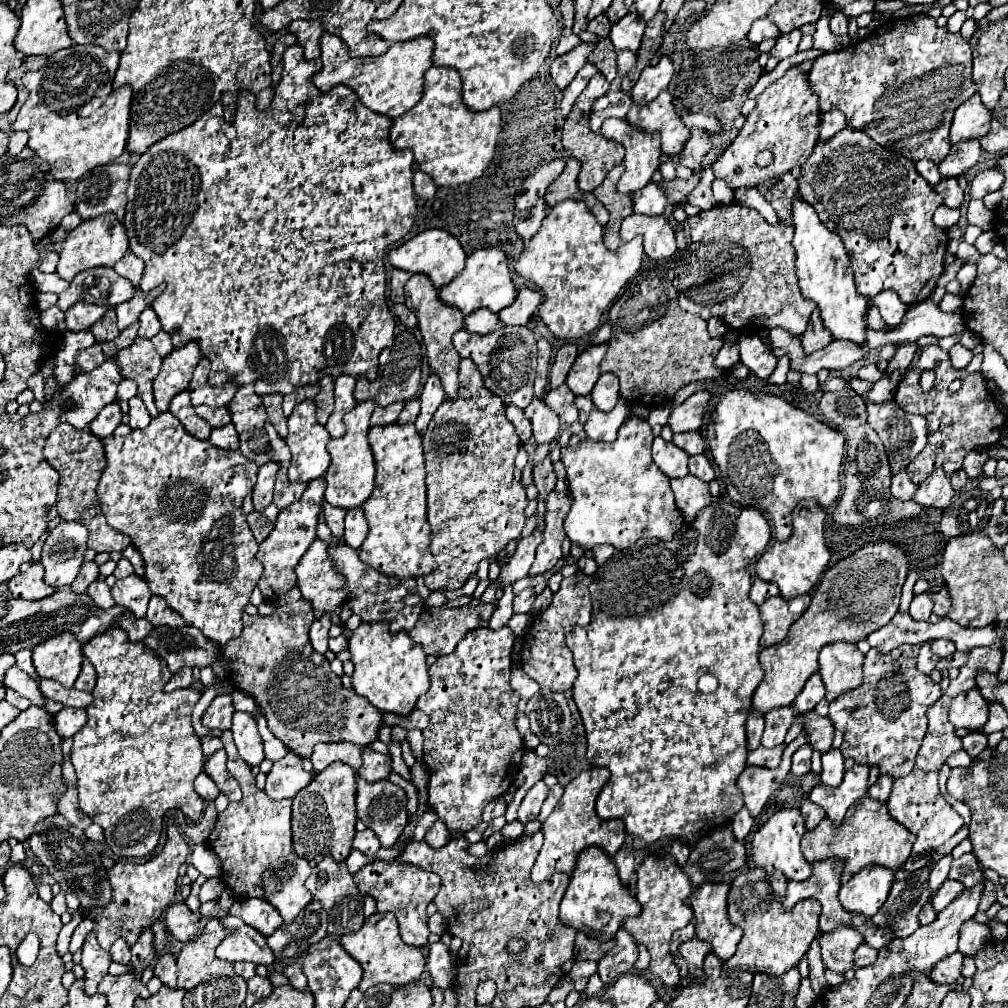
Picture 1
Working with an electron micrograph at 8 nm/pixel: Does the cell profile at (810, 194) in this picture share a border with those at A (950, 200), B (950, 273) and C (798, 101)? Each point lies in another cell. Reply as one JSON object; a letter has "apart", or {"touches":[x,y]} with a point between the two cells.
{"A":{"touches":[939,195]},"B":{"touches":[940,275]},"C":{"touches":[809,155]}}

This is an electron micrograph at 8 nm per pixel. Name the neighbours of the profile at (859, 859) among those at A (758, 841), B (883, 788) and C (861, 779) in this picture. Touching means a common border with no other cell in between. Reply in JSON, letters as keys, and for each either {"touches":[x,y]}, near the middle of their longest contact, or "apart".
{"A":{"touches":[801,848]},"B":{"touches":[875,799]},"C":{"touches":[845,812]}}

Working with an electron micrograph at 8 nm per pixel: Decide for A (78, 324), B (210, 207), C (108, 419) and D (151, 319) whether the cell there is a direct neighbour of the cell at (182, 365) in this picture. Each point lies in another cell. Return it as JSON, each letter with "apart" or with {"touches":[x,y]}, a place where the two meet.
{"A":"apart","B":{"touches":[192,341]},"C":"apart","D":"apart"}

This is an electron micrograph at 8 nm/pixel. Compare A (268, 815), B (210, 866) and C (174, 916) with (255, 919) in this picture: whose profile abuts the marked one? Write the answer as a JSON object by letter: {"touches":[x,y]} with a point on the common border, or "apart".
{"A":{"touches":[250,897]},"B":"apart","C":"apart"}

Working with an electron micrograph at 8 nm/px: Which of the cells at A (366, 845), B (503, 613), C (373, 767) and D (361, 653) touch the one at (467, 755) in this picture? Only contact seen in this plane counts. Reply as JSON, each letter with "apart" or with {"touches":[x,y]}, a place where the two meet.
{"A":"apart","B":{"touches":[497,629]},"C":"apart","D":{"touches":[427,688]}}

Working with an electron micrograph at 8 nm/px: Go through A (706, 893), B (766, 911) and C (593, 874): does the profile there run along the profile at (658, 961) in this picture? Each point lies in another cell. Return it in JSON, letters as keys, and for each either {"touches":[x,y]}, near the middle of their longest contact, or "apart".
{"A":{"touches":[690,905]},"B":"apart","C":{"touches":[636,915]}}

